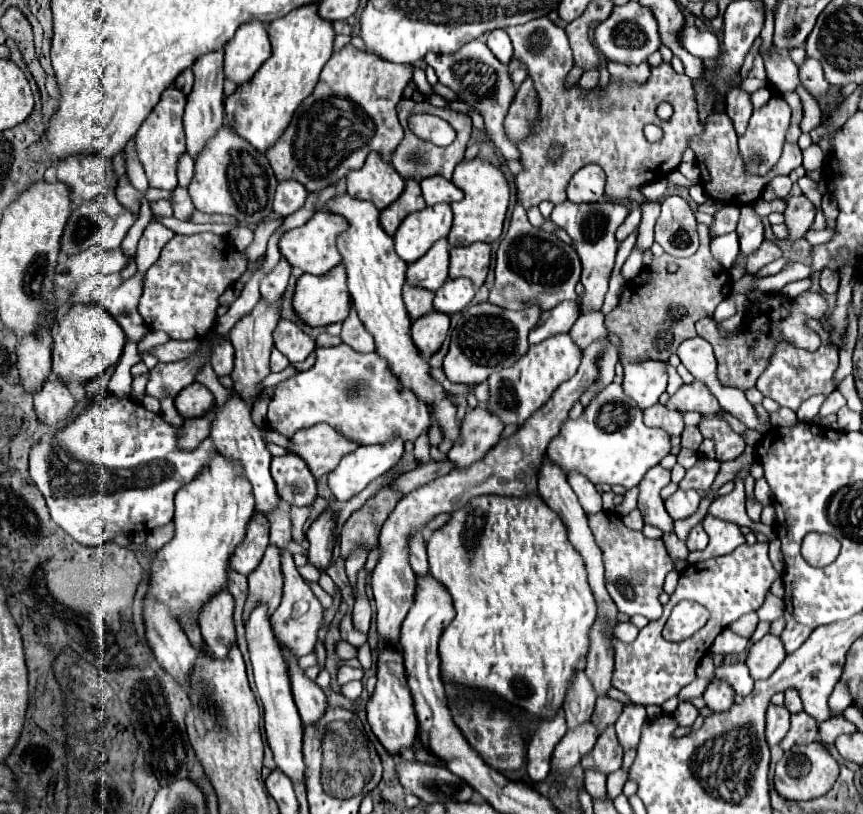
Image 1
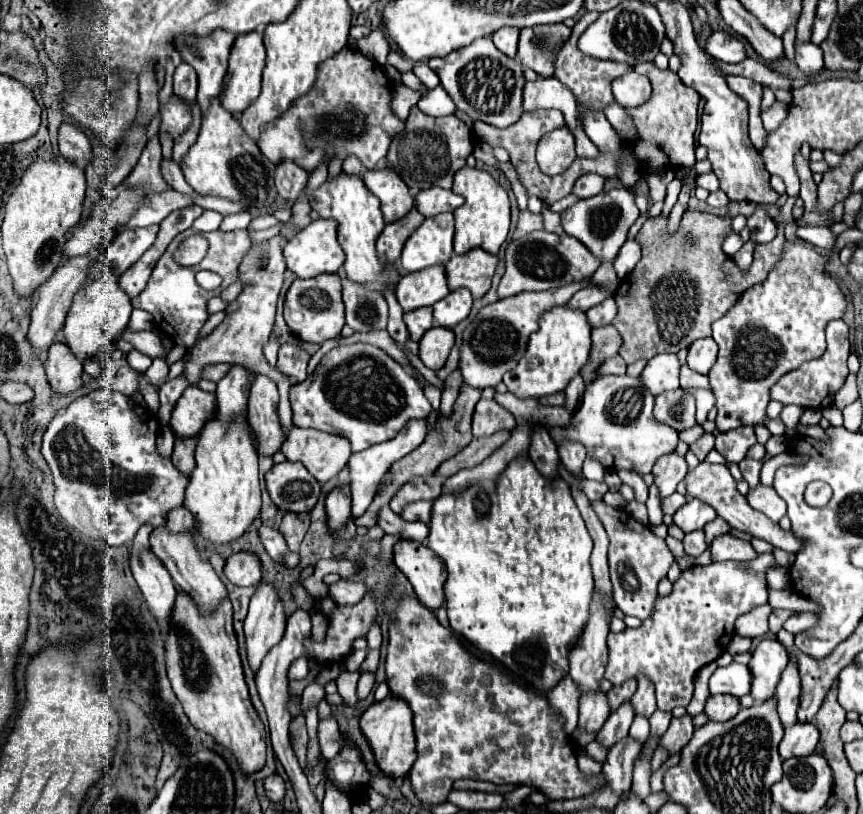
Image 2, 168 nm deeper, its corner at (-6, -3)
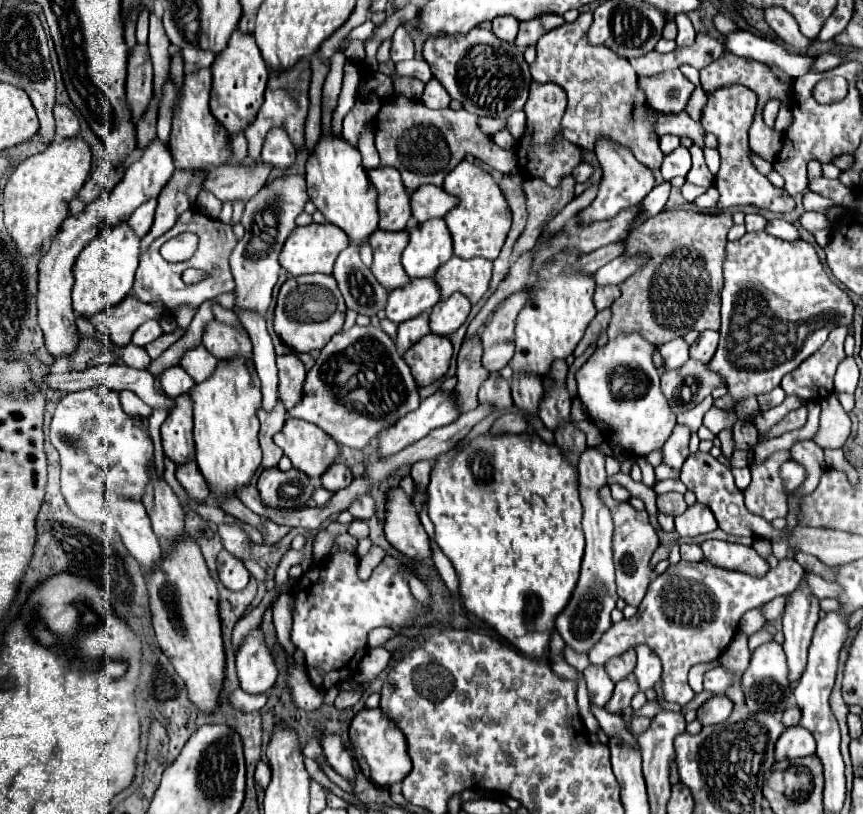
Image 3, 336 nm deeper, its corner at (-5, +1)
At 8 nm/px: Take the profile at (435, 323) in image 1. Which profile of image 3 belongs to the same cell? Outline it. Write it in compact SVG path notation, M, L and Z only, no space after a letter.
M435 334L423 336L403 354L419 386L427 386L439 380L447 372L451 356L453 356L453 346L449 338Z

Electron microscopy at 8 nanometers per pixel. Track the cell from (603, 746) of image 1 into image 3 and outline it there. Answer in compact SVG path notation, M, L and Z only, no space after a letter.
M631 674L631 678L625 678L623 682L615 684L613 698L607 702L605 710L611 712L611 714L623 714L631 706L631 698L637 692L639 692L639 686L635 686L635 676Z

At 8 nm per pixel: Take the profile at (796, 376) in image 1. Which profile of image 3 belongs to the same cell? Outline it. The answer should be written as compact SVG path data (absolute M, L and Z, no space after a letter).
M837 326L831 330L827 342L807 360L803 360L793 372L789 372L781 388L787 396L799 396L801 400L823 400L833 394L833 376L837 366L845 360L843 342L847 336L847 326Z

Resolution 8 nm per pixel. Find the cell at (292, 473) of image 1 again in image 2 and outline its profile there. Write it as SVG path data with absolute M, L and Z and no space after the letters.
M298 462L274 464L264 482L272 502L286 512L310 512L320 496L320 484Z

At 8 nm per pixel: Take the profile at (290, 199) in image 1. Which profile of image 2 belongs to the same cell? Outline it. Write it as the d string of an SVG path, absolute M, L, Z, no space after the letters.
M278 162L276 170L274 170L274 182L276 182L276 190L284 200L296 200L300 190L304 188L308 180L306 170L300 170L300 166L296 166L294 162Z

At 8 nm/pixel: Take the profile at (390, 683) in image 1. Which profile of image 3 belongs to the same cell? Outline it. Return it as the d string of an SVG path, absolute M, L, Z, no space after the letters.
M363 708L351 722L349 738L353 744L353 754L359 762L363 774L377 786L391 786L401 782L411 772L411 758L407 754L407 740L405 734L397 728L393 720L389 720L379 708Z

